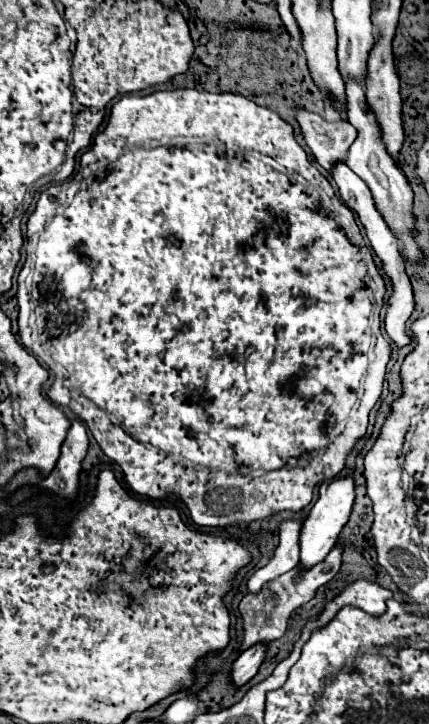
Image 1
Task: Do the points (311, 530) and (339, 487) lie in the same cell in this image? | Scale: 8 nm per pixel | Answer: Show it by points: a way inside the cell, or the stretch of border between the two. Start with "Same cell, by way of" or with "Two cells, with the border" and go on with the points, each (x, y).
Same cell, by way of (312, 530)

